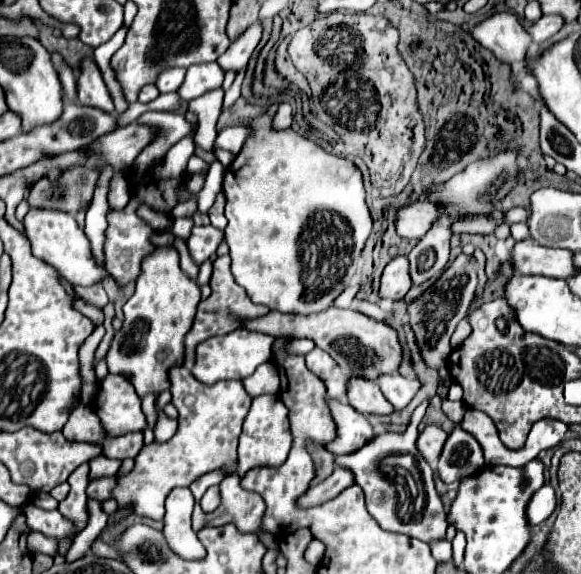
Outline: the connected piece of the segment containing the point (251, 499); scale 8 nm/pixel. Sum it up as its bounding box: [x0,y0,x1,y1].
[192,475,278,547]

